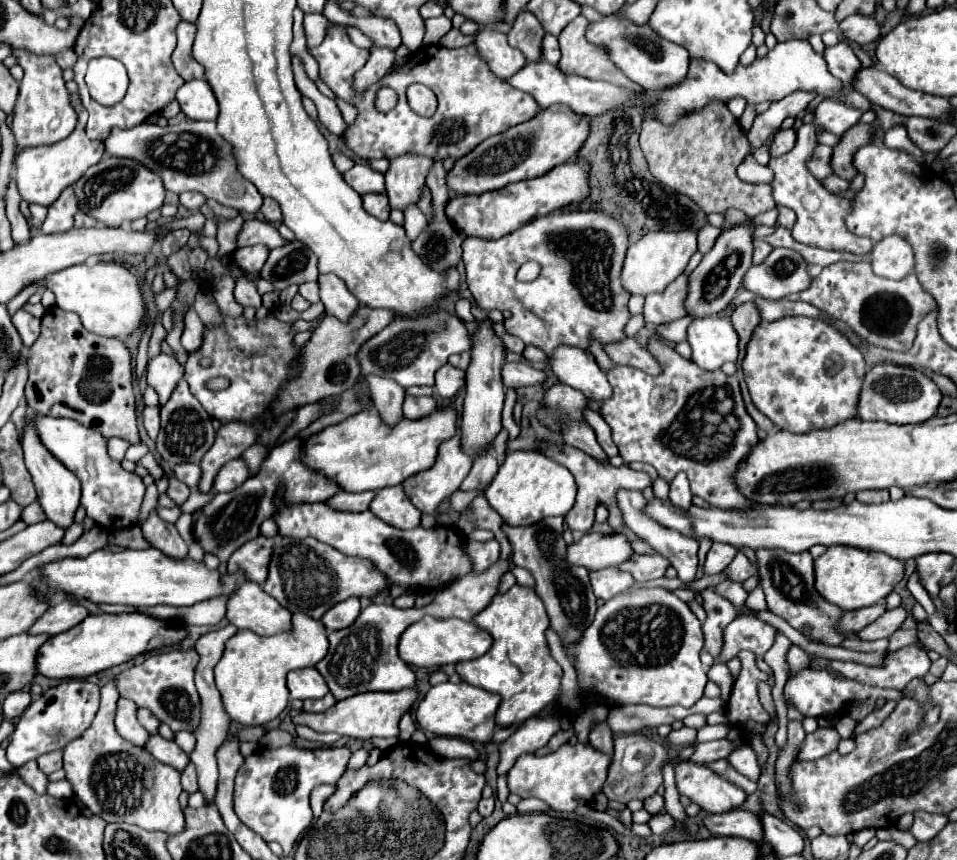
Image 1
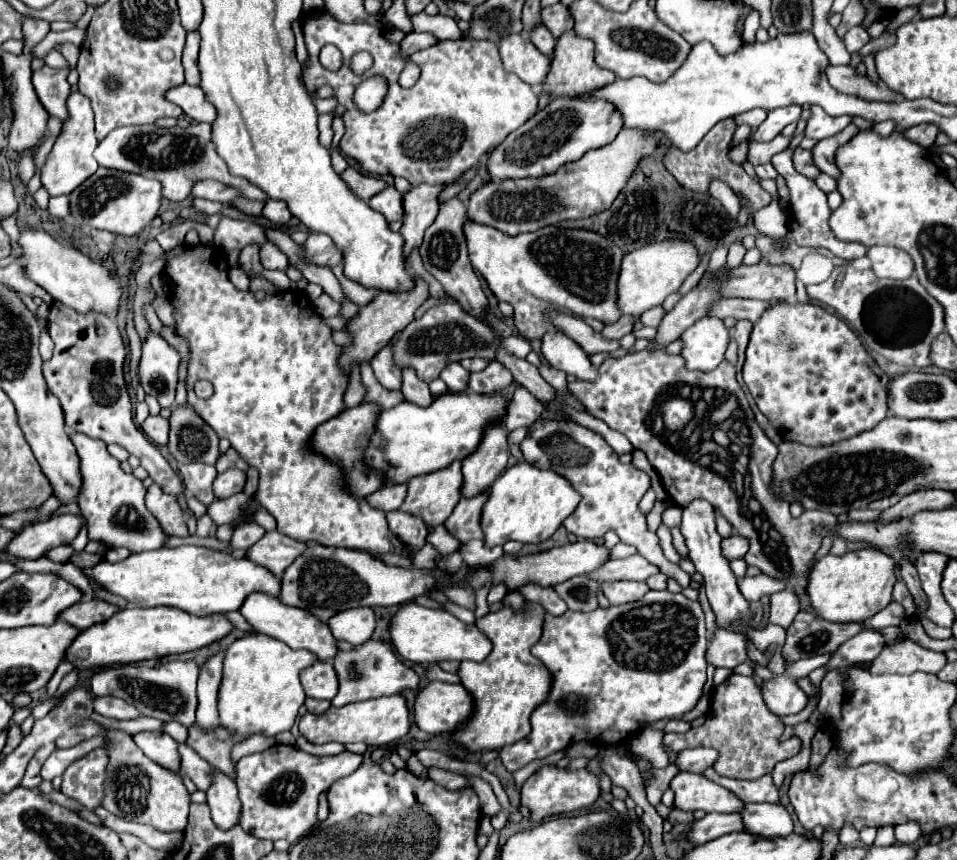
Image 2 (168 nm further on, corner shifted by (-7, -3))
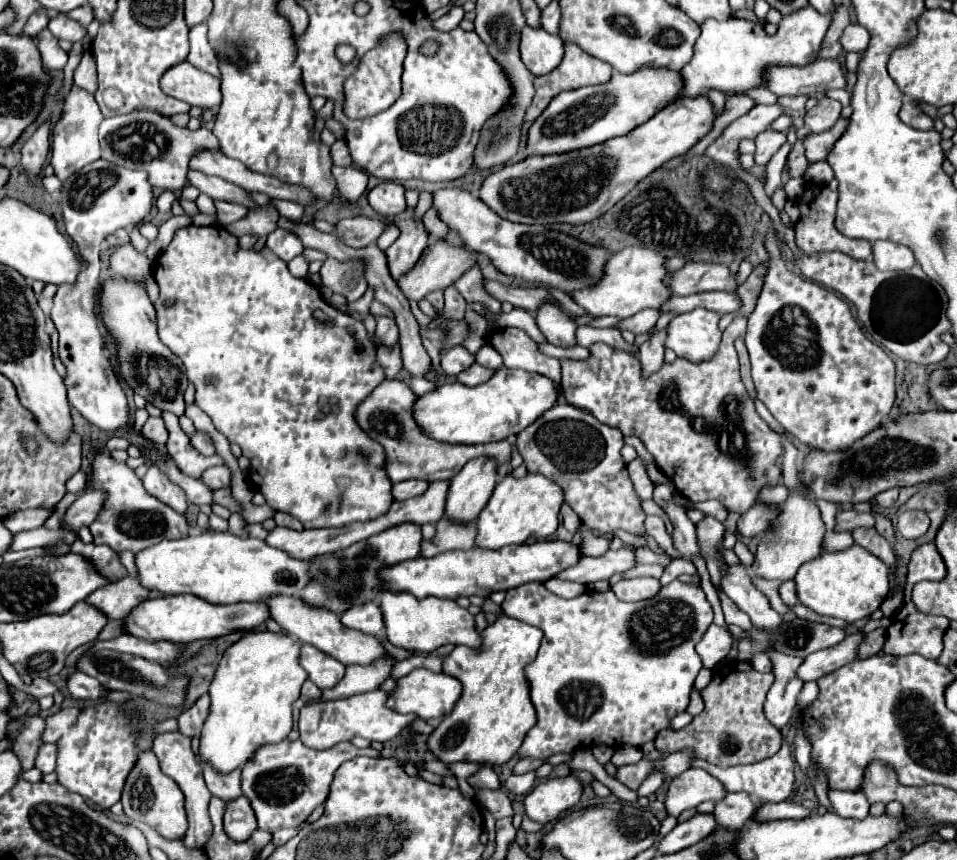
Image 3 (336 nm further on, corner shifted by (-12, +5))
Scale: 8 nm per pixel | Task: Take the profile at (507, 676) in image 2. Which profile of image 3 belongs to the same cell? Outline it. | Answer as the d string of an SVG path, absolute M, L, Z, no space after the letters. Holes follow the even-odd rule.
M502 614L496 618L496 622L488 624L488 628L482 632L482 648L474 650L468 646L456 646L444 658L444 664L442 664L444 672L458 678L464 690L452 714L446 716L442 724L428 738L428 748L440 762L450 764L450 762L468 760L468 762L480 762L480 764L504 764L516 754L516 750L522 746L526 732L536 724L536 712L530 700L530 684L526 680L524 666L536 658L540 640L542 640L540 628L522 624L520 620Z

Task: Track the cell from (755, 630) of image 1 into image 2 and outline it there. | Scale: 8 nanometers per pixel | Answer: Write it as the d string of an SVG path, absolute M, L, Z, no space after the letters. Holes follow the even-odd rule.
M717 630L709 638L707 646L707 662L713 664L715 668L735 668L741 662L747 660L747 636L733 632L733 630Z

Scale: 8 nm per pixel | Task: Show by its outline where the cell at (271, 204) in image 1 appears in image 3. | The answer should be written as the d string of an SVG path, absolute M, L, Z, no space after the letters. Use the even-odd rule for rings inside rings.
M272 200L274 208L278 210L280 216L288 218L288 220L300 220L302 218L302 212L304 212L304 206L292 202L292 200Z

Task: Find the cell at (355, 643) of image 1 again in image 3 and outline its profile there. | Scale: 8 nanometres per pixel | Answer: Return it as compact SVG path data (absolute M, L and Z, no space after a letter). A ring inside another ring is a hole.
M384 654L380 660L372 664L364 664L364 666L350 664L346 666L346 676L340 680L340 684L322 692L322 702L372 692L380 688L380 684L386 678L390 678L394 666L396 666L396 658L390 654Z

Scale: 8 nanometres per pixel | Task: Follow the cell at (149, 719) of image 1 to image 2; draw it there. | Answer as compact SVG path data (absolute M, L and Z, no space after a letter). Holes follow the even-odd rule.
M95 696L93 710L99 712L101 716L109 716L109 718L117 718L117 720L139 718L137 708L131 708L131 704L127 704L125 700L113 698L113 696Z

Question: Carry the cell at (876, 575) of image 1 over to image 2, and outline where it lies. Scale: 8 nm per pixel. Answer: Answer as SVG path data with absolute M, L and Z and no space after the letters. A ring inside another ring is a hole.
M857 550L843 556L827 554L817 560L807 578L807 596L811 608L819 618L845 624L845 622L865 622L877 612L881 612L891 600L893 584L897 582L897 562L881 550Z

